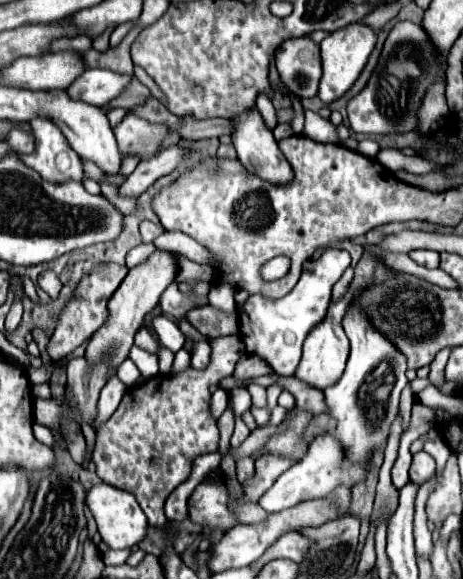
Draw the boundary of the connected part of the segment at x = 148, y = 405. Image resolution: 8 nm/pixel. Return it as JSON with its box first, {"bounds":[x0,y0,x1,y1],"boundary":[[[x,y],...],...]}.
{"bounds":[92,335,246,529],"boundary":[[[238,335],[212,339],[210,345],[212,357],[206,369],[198,371],[190,367],[180,375],[158,375],[142,385],[132,385],[126,391],[120,407],[112,413],[112,417],[96,429],[96,447],[92,455],[92,461],[96,463],[96,475],[104,483],[132,493],[140,503],[142,511],[146,513],[150,527],[154,529],[162,529],[166,525],[168,519],[164,515],[164,501],[170,495],[170,491],[190,475],[192,461],[202,453],[218,451],[218,427],[216,419],[208,411],[210,381],[222,381],[224,377],[230,377],[234,373],[234,365],[246,353],[246,347],[242,343],[242,337]]]}

